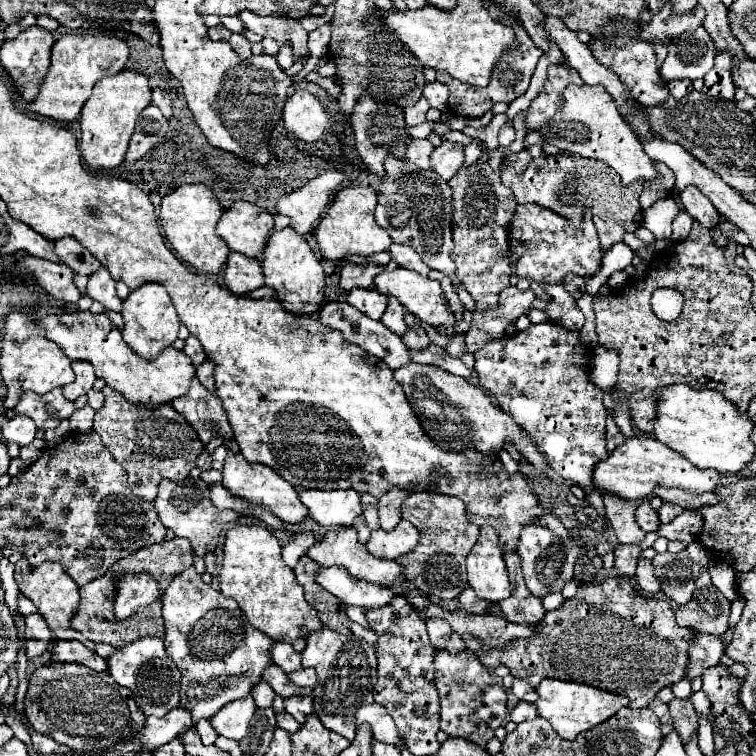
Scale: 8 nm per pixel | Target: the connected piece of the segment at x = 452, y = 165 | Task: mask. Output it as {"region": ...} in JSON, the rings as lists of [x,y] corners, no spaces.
{"region":[[[444,141],[440,147],[436,147],[430,157],[432,171],[438,173],[444,181],[452,179],[456,175],[458,165],[462,163],[464,163],[464,147],[460,143],[450,141]]]}

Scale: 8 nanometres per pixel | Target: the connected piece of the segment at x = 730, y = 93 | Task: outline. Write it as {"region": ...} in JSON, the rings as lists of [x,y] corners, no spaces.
{"region":[[[720,53],[716,55],[716,63],[714,67],[708,71],[708,75],[704,77],[704,93],[718,97],[718,99],[734,99],[734,83],[732,83],[732,75],[730,75],[730,65],[732,65],[732,57],[728,53]]]}

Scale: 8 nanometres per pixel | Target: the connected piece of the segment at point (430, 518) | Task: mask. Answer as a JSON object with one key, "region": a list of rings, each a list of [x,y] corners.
{"region":[[[414,491],[402,503],[402,519],[410,521],[416,529],[420,529],[420,545],[398,557],[400,565],[404,565],[404,573],[408,573],[408,581],[418,585],[426,595],[452,601],[466,587],[466,555],[478,541],[478,527],[468,521],[464,505],[456,497],[448,495],[432,495],[424,491]]]}

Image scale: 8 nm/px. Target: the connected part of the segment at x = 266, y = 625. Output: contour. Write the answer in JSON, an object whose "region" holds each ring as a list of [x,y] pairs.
{"region":[[[236,525],[226,533],[224,563],[220,571],[220,593],[238,601],[248,621],[274,641],[290,643],[298,653],[306,647],[302,631],[320,631],[316,611],[304,599],[304,589],[280,557],[280,541],[262,525]]]}

